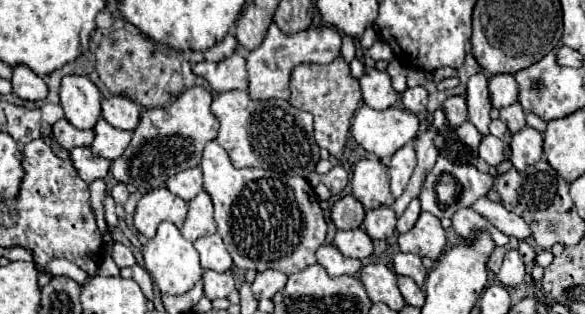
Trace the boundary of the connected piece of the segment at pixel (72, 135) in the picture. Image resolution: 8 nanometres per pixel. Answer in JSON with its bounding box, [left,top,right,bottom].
[53,118,95,150]

